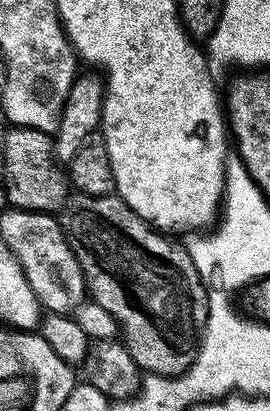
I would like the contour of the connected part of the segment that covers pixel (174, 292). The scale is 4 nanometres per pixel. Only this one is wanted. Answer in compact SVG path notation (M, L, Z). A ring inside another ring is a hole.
M117 195L76 196L62 210L61 224L77 263L81 263L85 289L90 300L105 307L105 311L109 311L113 319L119 322L121 340L129 355L133 355L139 364L140 370L144 374L169 377L181 376L186 372L197 359L203 329L207 325L209 292L208 286L199 277L186 244L178 245L174 236L154 229Z

